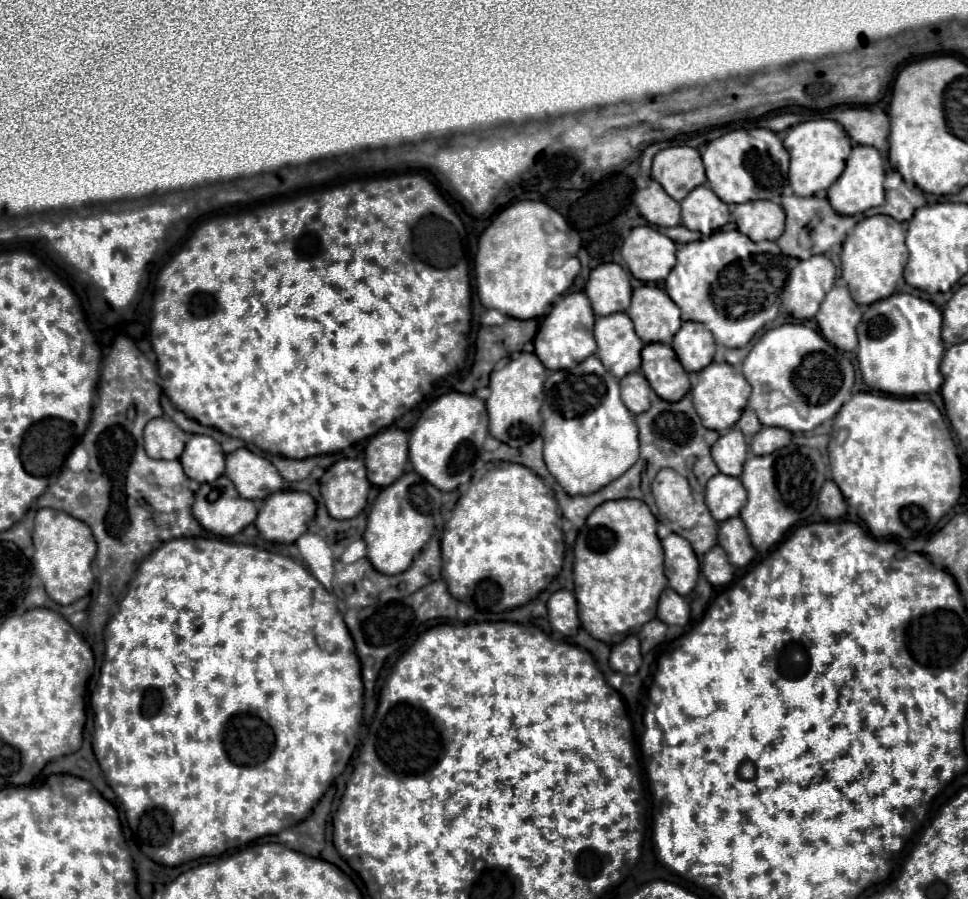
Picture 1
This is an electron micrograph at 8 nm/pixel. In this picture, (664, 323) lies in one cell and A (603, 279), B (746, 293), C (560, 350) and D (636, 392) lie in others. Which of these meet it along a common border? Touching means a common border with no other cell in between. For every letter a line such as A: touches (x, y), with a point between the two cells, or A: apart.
A: touches (630, 299)
B: touches (673, 301)
C: apart
D: apart

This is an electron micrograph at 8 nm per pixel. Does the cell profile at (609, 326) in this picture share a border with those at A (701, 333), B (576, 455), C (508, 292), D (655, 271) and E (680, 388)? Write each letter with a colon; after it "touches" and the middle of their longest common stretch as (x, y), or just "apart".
A: apart
B: touches (606, 368)
C: apart
D: apart
E: touches (640, 357)

